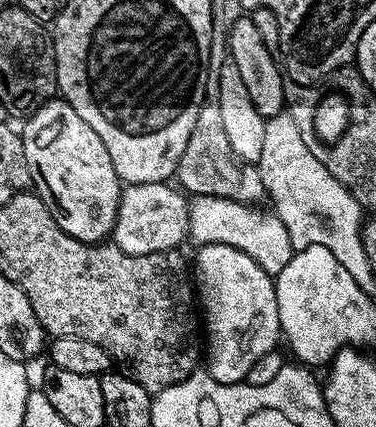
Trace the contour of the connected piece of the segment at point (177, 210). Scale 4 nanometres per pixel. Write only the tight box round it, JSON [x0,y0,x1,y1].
[112,181,190,255]

